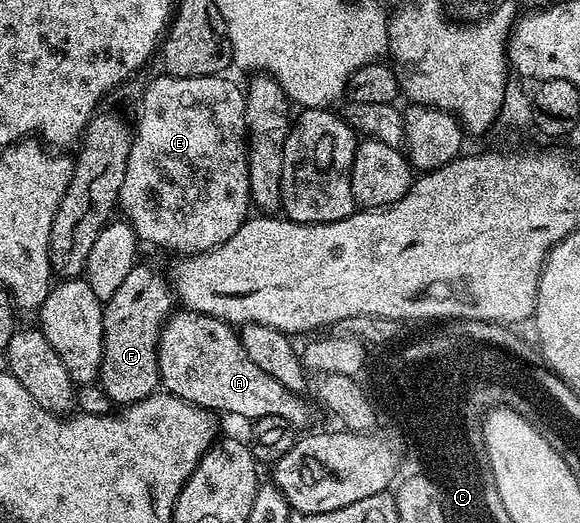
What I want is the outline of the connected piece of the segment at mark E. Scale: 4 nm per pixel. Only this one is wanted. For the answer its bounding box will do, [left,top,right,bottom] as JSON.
[119,74,252,254]

